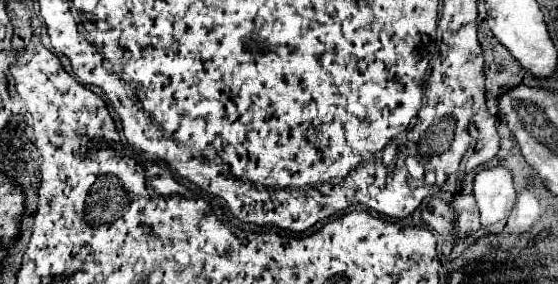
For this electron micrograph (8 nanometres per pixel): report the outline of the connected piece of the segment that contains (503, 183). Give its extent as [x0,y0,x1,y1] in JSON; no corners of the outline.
[473,166,517,228]

